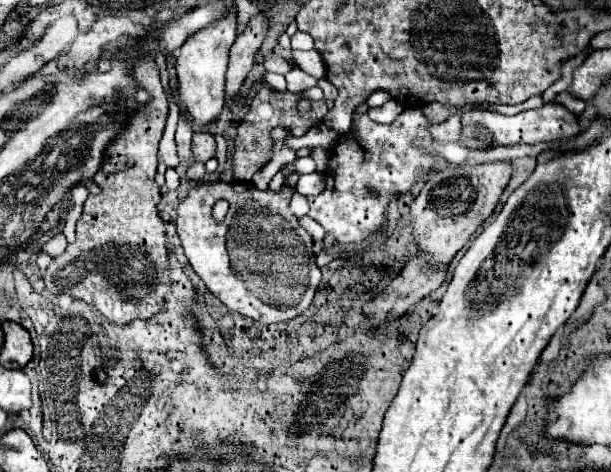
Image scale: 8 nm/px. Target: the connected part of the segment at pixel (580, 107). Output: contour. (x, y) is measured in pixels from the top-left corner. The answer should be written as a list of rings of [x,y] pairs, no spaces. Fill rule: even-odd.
[[[564,91],[564,93],[556,95],[554,101],[556,101],[556,103],[562,103],[562,105],[564,105],[568,111],[572,111],[574,115],[582,115],[582,111],[584,111],[584,107],[586,107],[586,103],[580,101],[578,97],[574,99],[574,97],[570,95],[570,91]]]

